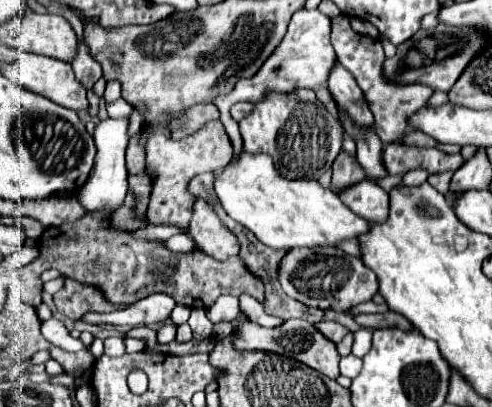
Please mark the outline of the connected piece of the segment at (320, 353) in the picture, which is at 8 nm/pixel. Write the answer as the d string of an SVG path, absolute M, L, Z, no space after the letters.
M240 318L240 326L234 332L232 338L232 346L238 352L252 352L252 350L262 350L262 352L276 352L288 358L294 358L298 362L304 362L306 366L330 376L330 378L338 378L340 370L338 370L338 352L336 352L336 344L332 340L328 340L320 330L316 330L316 326L308 320L300 320L300 318L292 318L286 320L282 326L278 328L264 328L256 322L250 322L248 318Z

